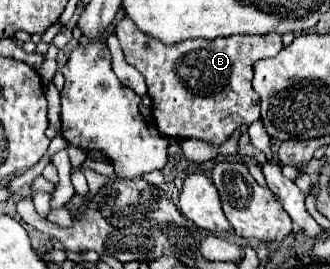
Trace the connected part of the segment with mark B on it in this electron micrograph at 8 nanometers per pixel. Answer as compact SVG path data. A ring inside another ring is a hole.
M121 18L115 26L115 34L123 48L125 60L135 66L147 80L147 94L153 100L151 112L161 134L171 138L199 138L209 144L223 144L243 124L257 122L259 116L259 94L253 90L253 64L261 58L275 56L281 48L281 36L271 32L267 36L231 36L219 40L185 40L177 44L163 44L143 34L133 20Z

